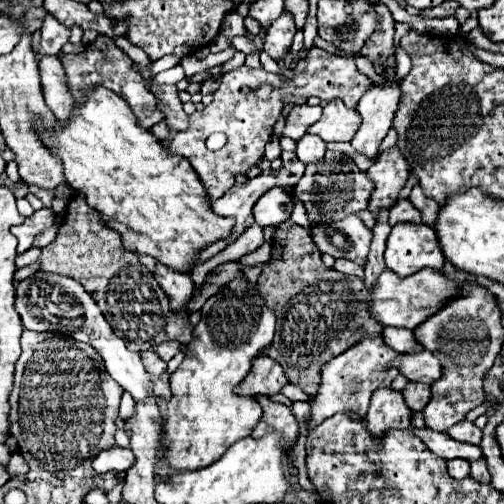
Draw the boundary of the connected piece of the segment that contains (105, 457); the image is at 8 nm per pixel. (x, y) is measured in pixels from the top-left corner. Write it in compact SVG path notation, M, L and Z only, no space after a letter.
M109 447L103 453L99 453L93 459L93 469L97 473L107 473L107 471L127 471L133 461L133 453L129 449L121 447Z

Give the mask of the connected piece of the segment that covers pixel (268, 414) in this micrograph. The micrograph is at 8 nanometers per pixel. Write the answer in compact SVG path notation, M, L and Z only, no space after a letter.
M259 395L255 399L263 407L263 419L261 419L257 431L253 433L253 437L263 437L265 433L277 431L285 439L283 441L285 451L291 449L297 441L297 435L299 435L299 423L297 423L295 415L291 413L291 409L287 405L281 405L281 403L273 403L263 395Z

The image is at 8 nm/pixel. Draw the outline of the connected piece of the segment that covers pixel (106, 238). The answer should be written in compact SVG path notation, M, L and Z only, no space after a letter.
M77 193L65 209L63 215L63 223L59 225L59 233L57 239L53 243L49 243L43 253L41 253L41 271L51 271L51 273L63 273L63 275L71 275L77 281L83 283L83 287L91 293L91 297L95 297L95 303L103 309L103 317L107 319L107 323L111 325L111 329L115 331L115 335L119 339L125 341L125 345L131 351L145 351L149 347L155 347L163 341L179 341L183 345L189 345L191 335L193 335L193 325L189 319L185 319L185 313L171 313L169 311L169 301L167 295L163 293L163 289L157 285L153 273L139 263L139 257L135 253L123 251L121 245L121 237L117 231L109 229L99 213L95 213L87 203L85 197L81 193Z

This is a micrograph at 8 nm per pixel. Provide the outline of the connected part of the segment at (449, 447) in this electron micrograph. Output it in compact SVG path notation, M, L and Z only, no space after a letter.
M429 427L423 429L413 429L413 433L427 445L429 451L433 451L441 459L467 459L467 461L477 461L483 451L477 445L467 445L451 439L447 433L433 431Z

